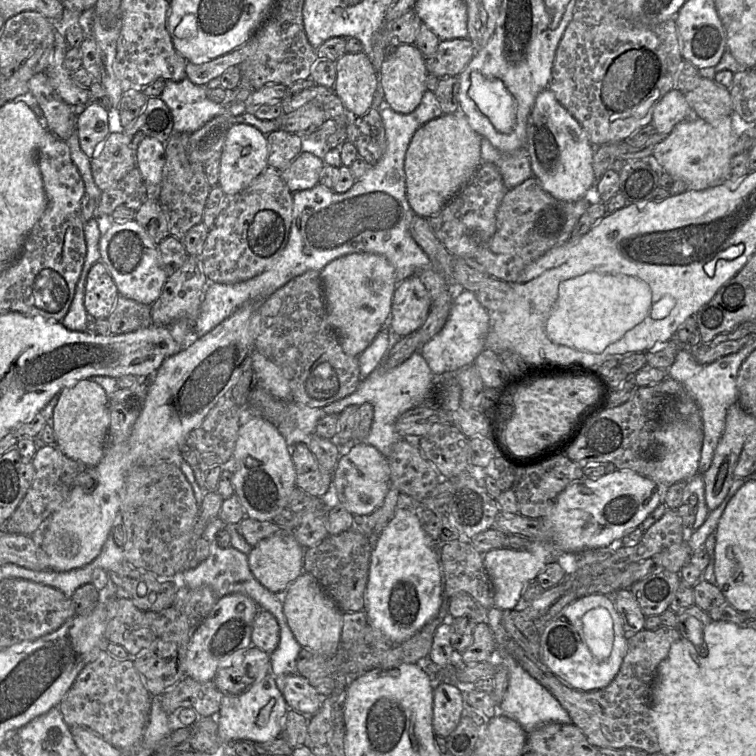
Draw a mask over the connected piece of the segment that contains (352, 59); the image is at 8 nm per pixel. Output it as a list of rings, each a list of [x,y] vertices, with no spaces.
[[[363,51],[345,53],[335,64],[335,94],[350,117],[364,115],[373,107],[377,90],[377,76],[373,64]]]

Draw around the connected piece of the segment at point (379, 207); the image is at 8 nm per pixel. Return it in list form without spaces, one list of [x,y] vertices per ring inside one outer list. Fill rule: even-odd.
[[[426,90],[418,107],[410,114],[399,114],[384,105],[379,109],[384,125],[387,147],[382,158],[374,166],[369,166],[363,177],[345,193],[336,193],[322,184],[293,193],[293,213],[289,240],[280,257],[261,274],[249,280],[223,284],[208,281],[198,318],[195,322],[197,337],[204,336],[228,318],[234,311],[245,304],[258,305],[277,289],[291,279],[309,270],[321,272],[331,261],[353,253],[373,253],[386,258],[394,267],[397,283],[416,274],[418,271],[432,267],[431,260],[416,243],[410,233],[410,225],[415,216],[406,194],[405,157],[414,133],[425,123],[442,115],[435,93]]]

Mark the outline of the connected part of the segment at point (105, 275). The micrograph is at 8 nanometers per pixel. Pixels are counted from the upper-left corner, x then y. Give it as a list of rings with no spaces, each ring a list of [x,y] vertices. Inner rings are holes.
[[[102,261],[90,269],[85,286],[85,309],[91,318],[106,319],[110,316],[119,296],[117,286]]]

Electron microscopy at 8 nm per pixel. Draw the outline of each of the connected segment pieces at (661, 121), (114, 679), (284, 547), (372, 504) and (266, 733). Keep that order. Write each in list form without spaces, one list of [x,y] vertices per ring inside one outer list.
[[[673,88],[667,92],[657,103],[652,117],[652,123],[656,131],[668,135],[681,121],[693,114],[685,94]]]
[[[101,649],[80,671],[58,708],[69,727],[89,728],[114,747],[126,750],[141,743],[150,701],[151,695],[134,667],[132,657],[117,659]]]
[[[292,534],[275,535],[252,547],[248,566],[262,586],[282,596],[303,572],[303,552]]]
[[[367,442],[349,444],[336,464],[332,480],[332,497],[353,515],[372,514],[384,502],[390,488],[388,460]]]
[[[269,673],[240,694],[224,695],[217,713],[218,736],[222,743],[269,742],[282,733],[283,721],[288,709],[289,706],[277,686],[276,678]]]

